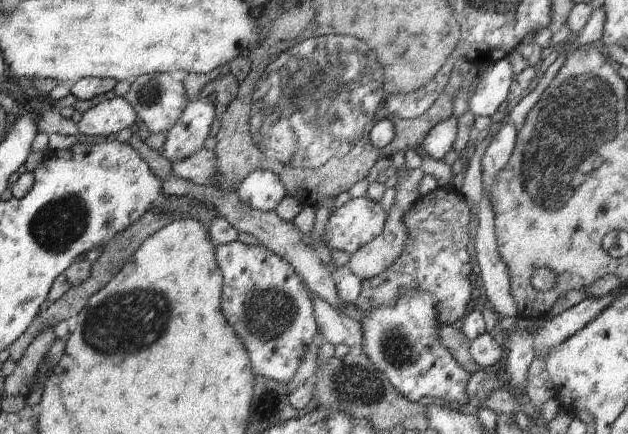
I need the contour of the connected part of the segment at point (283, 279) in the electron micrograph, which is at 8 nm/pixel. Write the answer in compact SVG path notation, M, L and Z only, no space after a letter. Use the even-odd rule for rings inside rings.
M239 240L216 246L216 260L223 278L221 311L243 341L252 370L257 376L288 384L318 333L301 277L291 264L265 246L247 245Z

